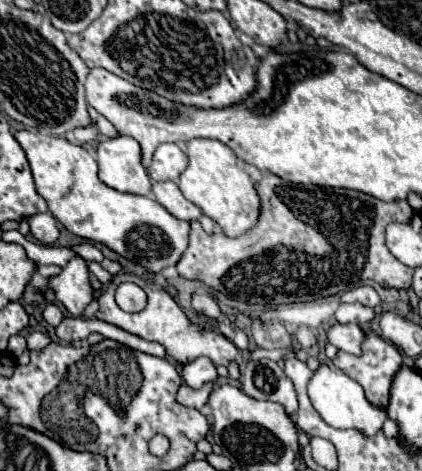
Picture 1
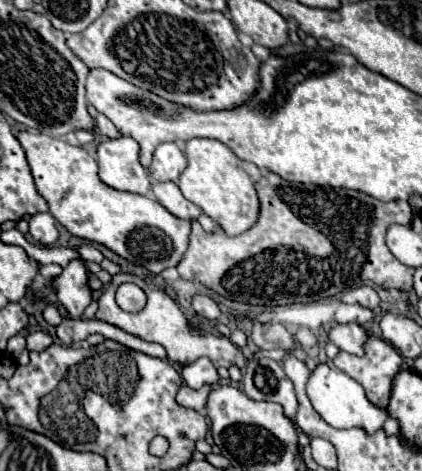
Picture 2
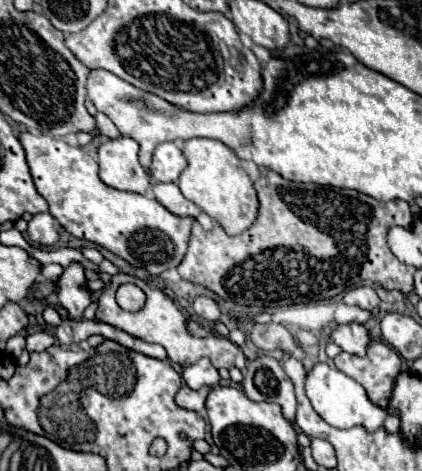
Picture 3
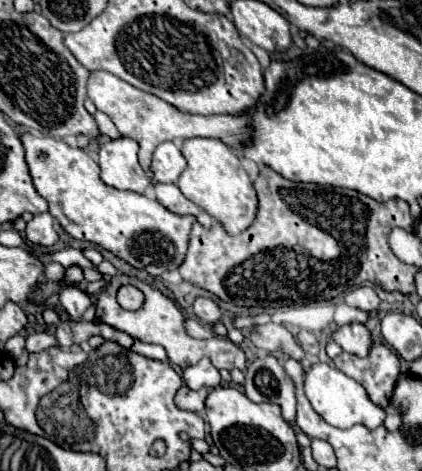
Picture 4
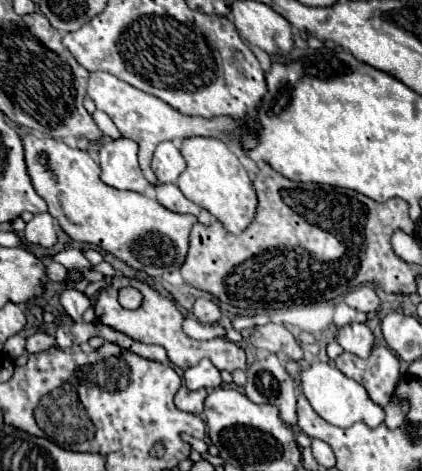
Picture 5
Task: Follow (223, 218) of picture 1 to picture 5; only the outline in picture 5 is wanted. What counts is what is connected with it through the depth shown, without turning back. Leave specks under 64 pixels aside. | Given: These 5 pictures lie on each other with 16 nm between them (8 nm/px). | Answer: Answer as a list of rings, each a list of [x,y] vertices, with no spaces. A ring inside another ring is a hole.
[[[190,136],[182,140],[180,152],[186,160],[186,170],[180,174],[176,186],[182,194],[196,202],[200,208],[206,208],[212,216],[216,216],[228,232],[240,234],[248,228],[256,212],[256,192],[248,178],[248,172],[240,164],[238,156],[230,150],[230,146],[220,138],[208,136]]]

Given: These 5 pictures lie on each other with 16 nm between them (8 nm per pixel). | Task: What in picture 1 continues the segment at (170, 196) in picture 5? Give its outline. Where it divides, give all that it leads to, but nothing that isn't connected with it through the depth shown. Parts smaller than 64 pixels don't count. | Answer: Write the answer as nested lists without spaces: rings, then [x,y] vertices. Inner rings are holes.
[[[154,182],[152,186],[154,198],[176,218],[180,220],[198,220],[202,210],[184,198],[180,188],[174,182]]]

